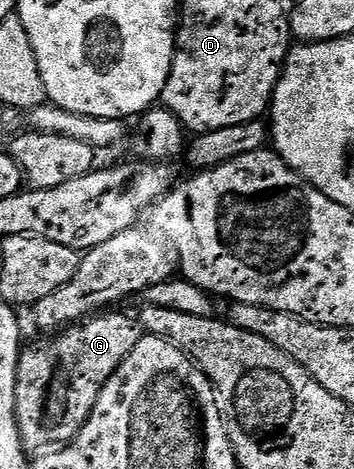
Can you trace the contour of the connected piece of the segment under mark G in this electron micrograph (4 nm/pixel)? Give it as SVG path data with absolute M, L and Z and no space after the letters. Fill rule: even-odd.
M108 313L85 318L79 325L69 326L53 334L49 343L42 344L40 348L32 347L29 351L27 348L21 354L16 386L16 416L20 436L29 452L40 453L57 445L71 443L86 425L106 381L110 381L118 365L122 365L122 361L126 361L126 357L134 353L138 341L144 339L146 332L140 326L139 318L106 314Z

